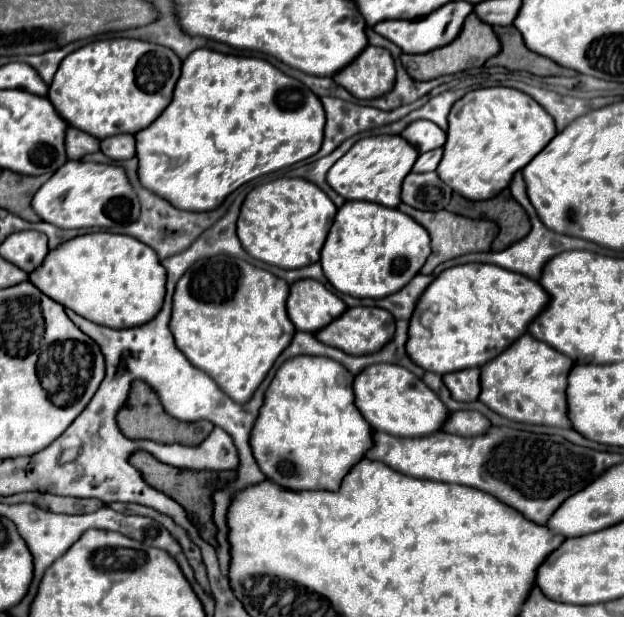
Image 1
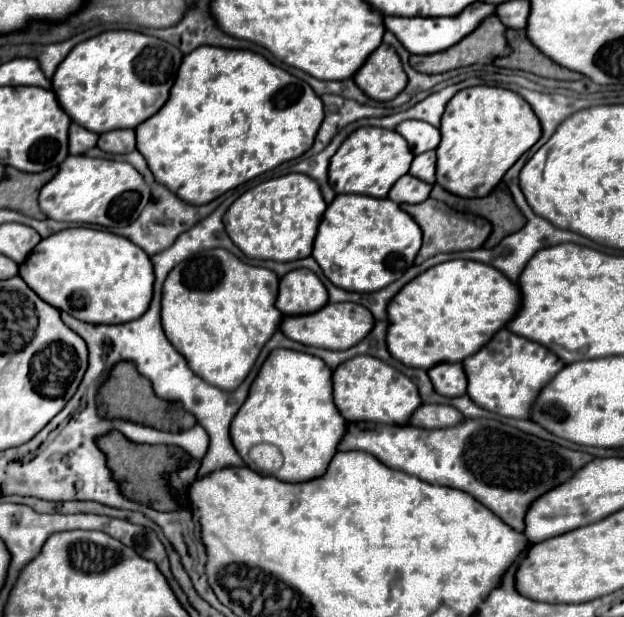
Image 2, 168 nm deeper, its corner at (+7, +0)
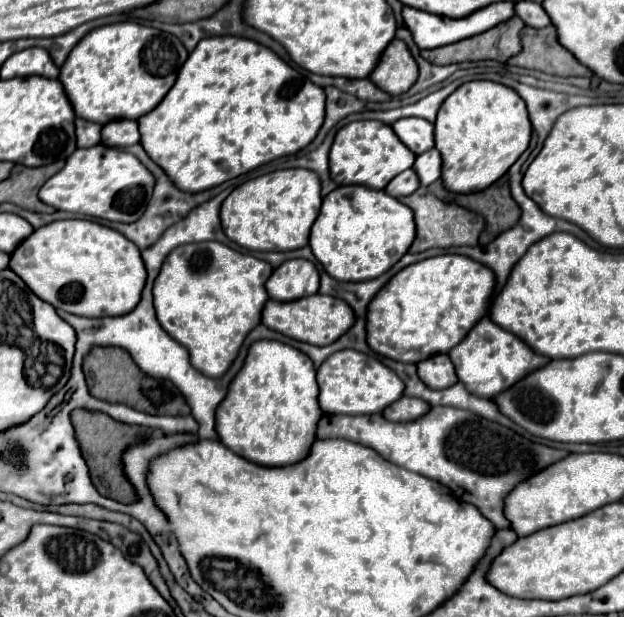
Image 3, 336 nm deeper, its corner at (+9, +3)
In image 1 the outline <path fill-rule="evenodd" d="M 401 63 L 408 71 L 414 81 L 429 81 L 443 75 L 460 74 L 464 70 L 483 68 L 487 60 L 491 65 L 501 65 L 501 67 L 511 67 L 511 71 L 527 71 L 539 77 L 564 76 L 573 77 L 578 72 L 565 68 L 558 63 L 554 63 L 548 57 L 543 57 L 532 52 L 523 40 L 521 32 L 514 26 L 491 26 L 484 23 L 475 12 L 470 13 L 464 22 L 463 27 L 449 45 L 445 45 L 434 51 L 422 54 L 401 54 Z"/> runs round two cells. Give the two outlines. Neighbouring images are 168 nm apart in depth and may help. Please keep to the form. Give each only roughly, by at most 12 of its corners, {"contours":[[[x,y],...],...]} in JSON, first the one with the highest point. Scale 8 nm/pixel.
{"contours":[[[475,12],[449,45],[401,54],[414,81],[483,68],[501,52]],[[494,26],[501,52],[491,65],[539,77],[578,72],[532,52],[514,26]]]}

